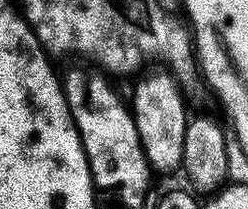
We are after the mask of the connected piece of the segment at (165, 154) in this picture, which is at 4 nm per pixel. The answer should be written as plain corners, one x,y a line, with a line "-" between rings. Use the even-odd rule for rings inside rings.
169,75
147,77
135,89
135,98
129,101
131,117
137,127
137,135
141,139
141,147
147,156
147,164
156,174
171,173
183,164
185,151
185,131
189,120
189,112
183,106
184,94
175,79

